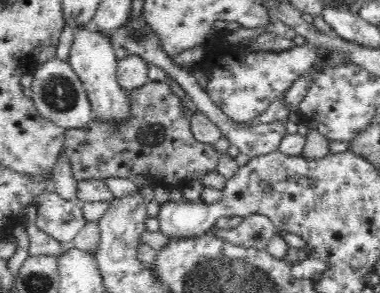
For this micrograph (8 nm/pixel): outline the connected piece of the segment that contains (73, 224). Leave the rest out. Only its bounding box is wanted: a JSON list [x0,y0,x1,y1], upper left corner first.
[32,189,87,243]

